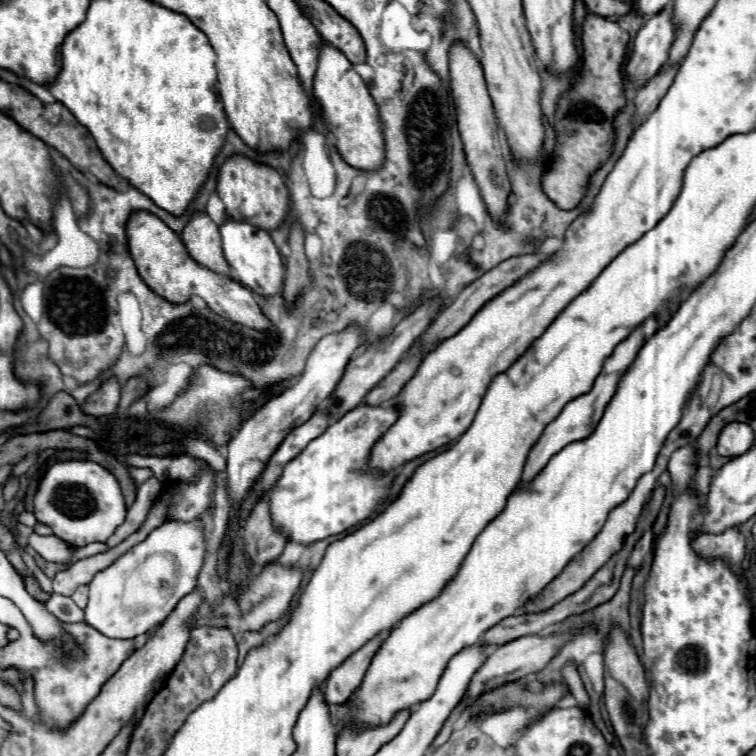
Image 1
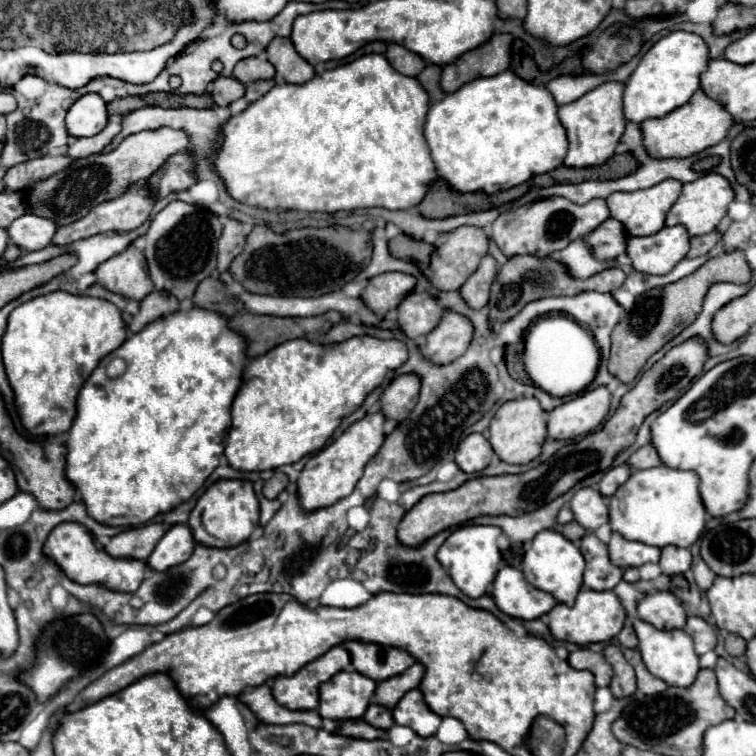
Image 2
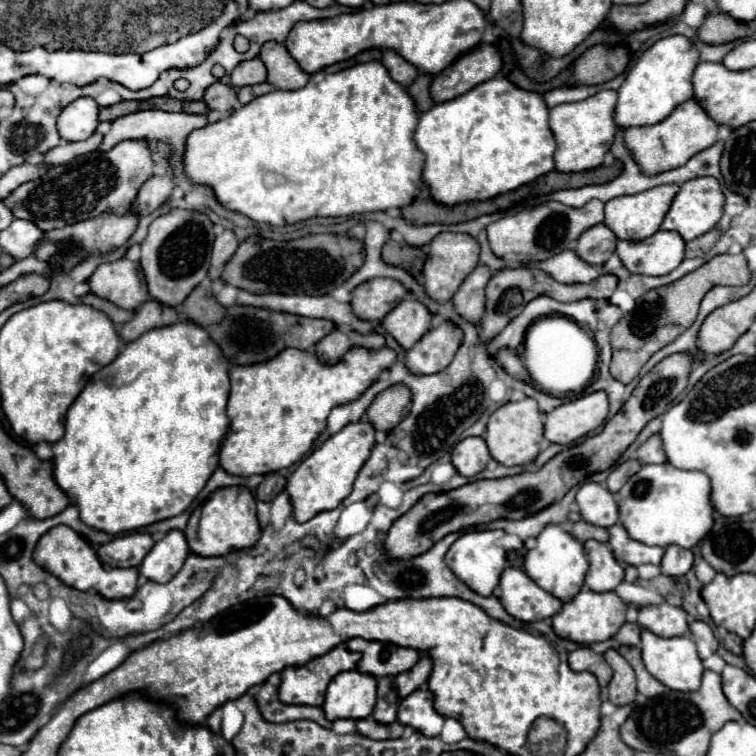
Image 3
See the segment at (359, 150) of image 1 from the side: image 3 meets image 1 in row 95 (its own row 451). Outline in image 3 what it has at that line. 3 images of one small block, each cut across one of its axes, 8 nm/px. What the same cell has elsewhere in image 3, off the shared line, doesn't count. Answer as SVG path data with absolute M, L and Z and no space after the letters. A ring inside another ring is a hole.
M354 422L354 424L344 426L338 434L330 436L310 456L306 456L302 464L288 478L286 490L284 490L292 502L292 518L296 522L308 522L320 512L338 508L340 502L352 492L356 474L362 468L362 464L368 460L372 446L374 446L372 424Z

